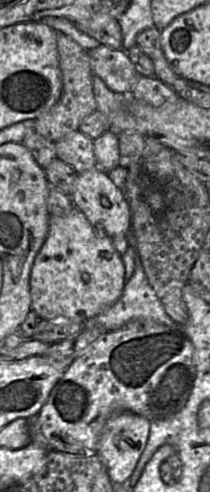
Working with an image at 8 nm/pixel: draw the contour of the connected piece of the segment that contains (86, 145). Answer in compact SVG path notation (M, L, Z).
M80 130L70 132L55 143L57 157L78 174L97 168L93 140Z

